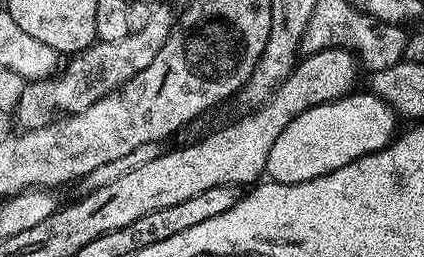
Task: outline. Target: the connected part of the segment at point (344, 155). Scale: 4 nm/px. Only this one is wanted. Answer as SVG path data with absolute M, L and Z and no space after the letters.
M359 90L297 114L297 118L281 130L277 142L273 142L266 175L277 184L309 182L387 147L397 136L397 112L374 91L366 91Z

